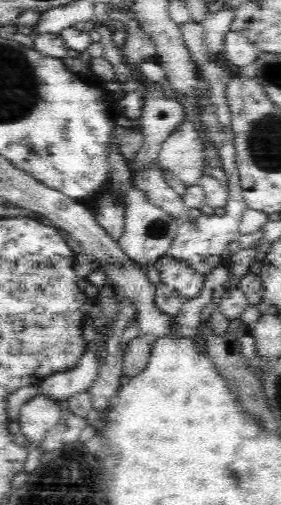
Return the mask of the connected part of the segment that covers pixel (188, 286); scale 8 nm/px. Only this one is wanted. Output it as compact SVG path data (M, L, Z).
M165 254L158 259L156 267L162 282L186 300L201 293L206 275L193 270L187 262Z

